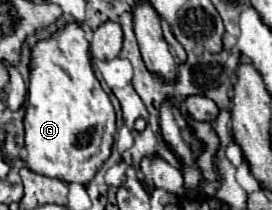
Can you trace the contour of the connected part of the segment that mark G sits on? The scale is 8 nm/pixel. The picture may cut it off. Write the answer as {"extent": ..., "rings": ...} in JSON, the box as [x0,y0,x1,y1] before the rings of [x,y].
{"extent":[25,22,115,184],"rings":[[[77,22],[67,24],[63,30],[55,32],[51,38],[41,40],[33,48],[31,62],[31,82],[27,90],[27,110],[25,110],[25,150],[27,168],[39,172],[47,178],[63,180],[65,184],[89,184],[97,170],[111,154],[113,134],[115,134],[115,112],[109,96],[101,88],[93,74],[89,58],[89,42],[83,36],[83,28]]]}

